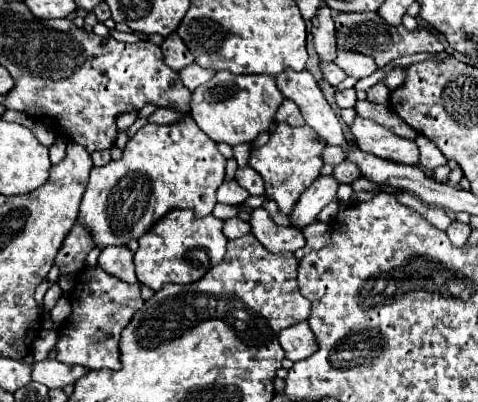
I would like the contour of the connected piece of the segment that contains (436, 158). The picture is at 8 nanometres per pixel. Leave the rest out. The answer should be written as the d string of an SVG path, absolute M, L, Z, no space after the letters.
M417 135L415 143L417 143L419 151L421 151L419 165L421 165L423 169L433 171L433 169L435 169L435 167L439 167L439 165L447 165L447 159L443 157L443 153L435 147L435 143L433 143L431 139L427 139L425 135Z

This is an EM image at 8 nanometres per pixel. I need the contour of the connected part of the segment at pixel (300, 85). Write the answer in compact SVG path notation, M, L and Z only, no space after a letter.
M285 69L275 79L277 79L279 91L301 107L305 123L313 127L317 135L321 135L327 141L327 145L345 143L339 119L331 111L321 89L317 87L317 81L309 71Z

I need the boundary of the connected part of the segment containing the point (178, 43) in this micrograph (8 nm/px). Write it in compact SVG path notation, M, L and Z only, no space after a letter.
M177 33L169 35L161 49L165 51L165 63L169 63L169 67L173 67L175 71L181 71L183 67L195 63L195 57L191 55L191 51L185 47L185 43L181 41L181 37Z

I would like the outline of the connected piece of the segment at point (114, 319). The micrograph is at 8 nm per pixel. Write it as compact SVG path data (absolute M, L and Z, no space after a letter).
M99 265L83 267L77 273L75 289L69 295L73 305L71 317L61 325L57 337L57 359L67 365L81 365L89 371L111 369L117 371L119 363L119 333L129 323L133 313L143 305L139 283L129 285L109 275Z

